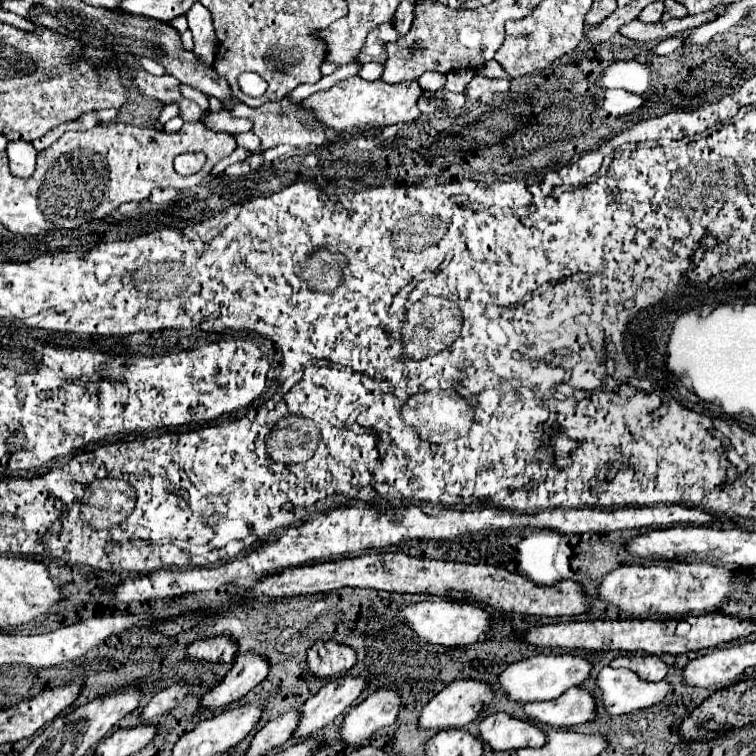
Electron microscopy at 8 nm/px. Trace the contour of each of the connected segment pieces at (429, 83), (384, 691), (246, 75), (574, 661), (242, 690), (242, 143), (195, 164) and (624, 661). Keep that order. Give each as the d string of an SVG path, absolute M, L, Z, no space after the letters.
M428 71L418 78L418 83L422 89L428 89L428 91L436 91L444 88L444 81L446 81L446 75L438 75L438 72Z
M378 687L362 703L354 705L344 717L340 737L350 745L364 745L374 731L388 727L396 721L400 709L400 693L392 687Z
M244 72L238 77L238 85L242 92L251 97L260 97L268 88L262 77L253 72Z
M570 653L532 655L528 659L508 665L506 671L498 677L498 681L512 701L530 703L530 701L550 701L550 699L560 697L570 687L582 685L590 677L590 673L592 673L592 663L580 655L570 655Z
M238 653L226 679L208 691L202 699L204 707L226 707L232 701L242 699L268 675L268 659L258 653Z
M252 131L242 133L242 135L236 135L236 141L238 141L238 147L244 147L244 149L250 151L250 153L260 153L260 151L262 151L260 139L258 139Z
M184 153L184 155L178 155L174 159L174 169L180 175L192 175L192 173L198 173L202 169L204 161L206 161L204 153L188 153L188 155Z
M620 655L610 663L610 667L632 669L638 677L646 681L662 681L668 673L666 663L656 655Z

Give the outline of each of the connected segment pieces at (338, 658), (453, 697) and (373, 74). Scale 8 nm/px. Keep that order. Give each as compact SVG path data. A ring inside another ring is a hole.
M334 639L316 641L308 649L308 665L316 677L334 679L346 675L356 663L356 653L344 643Z
M462 679L446 685L432 701L422 709L418 725L422 729L450 729L464 727L474 721L482 709L494 699L494 691L488 683Z
M368 63L368 65L362 65L362 71L360 71L360 77L366 79L366 81L376 81L380 79L384 73L384 67L378 65L378 63Z

